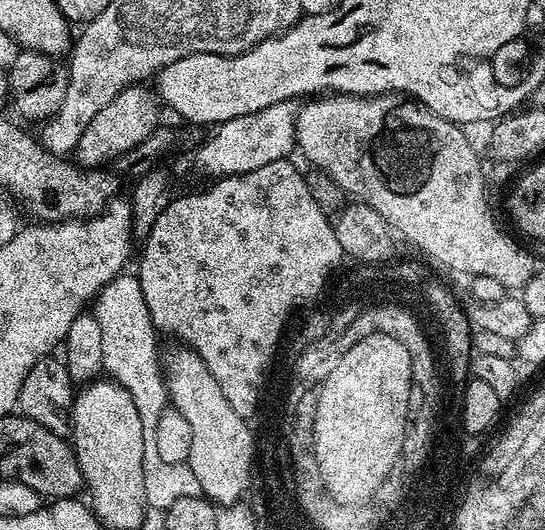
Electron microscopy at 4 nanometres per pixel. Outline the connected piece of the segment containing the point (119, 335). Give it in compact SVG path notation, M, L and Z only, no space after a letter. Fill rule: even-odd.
M132 274L117 276L102 288L98 298L104 301L104 312L99 311L97 318L103 330L105 371L117 384L124 386L128 394L132 394L132 402L136 402L136 410L140 410L140 422L144 426L144 494L147 505L151 509L165 510L180 498L201 496L202 487L200 482L196 482L196 474L192 474L190 465L164 462L156 450L156 422L168 406L168 393L163 369L154 365L156 329L137 277Z

